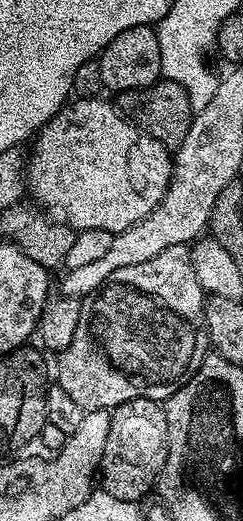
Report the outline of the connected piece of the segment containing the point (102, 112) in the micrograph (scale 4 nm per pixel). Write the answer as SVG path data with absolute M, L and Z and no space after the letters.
M80 99L76 104L65 105L58 114L51 116L45 127L40 128L35 136L34 142L31 144L32 155L26 159L26 187L37 199L37 204L43 205L49 212L55 213L62 217L63 222L77 232L88 229L104 229L113 233L119 233L130 229L138 221L142 221L150 212L160 204L162 197L168 191L168 186L172 180L173 156L170 154L169 148L162 146L158 141L154 141L149 135L143 134L140 128L135 127L133 123L128 122L123 115L120 114L115 102L107 103L104 99Z

